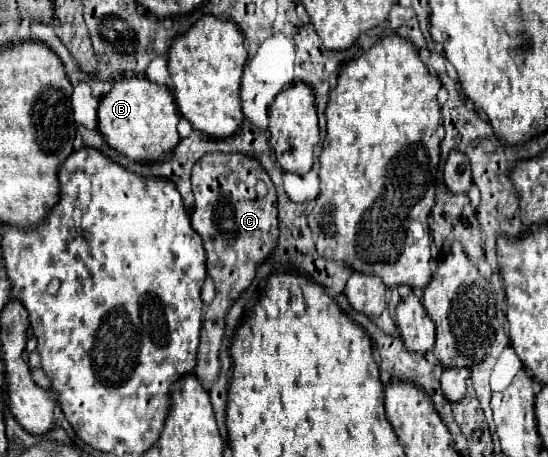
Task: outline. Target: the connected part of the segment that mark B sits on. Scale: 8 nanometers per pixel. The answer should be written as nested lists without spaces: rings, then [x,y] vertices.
[[[147,76],[113,80],[111,90],[99,100],[97,108],[99,134],[113,150],[137,162],[161,158],[163,154],[171,152],[179,142],[177,122],[179,122],[179,112],[173,92],[167,86],[151,82]]]

